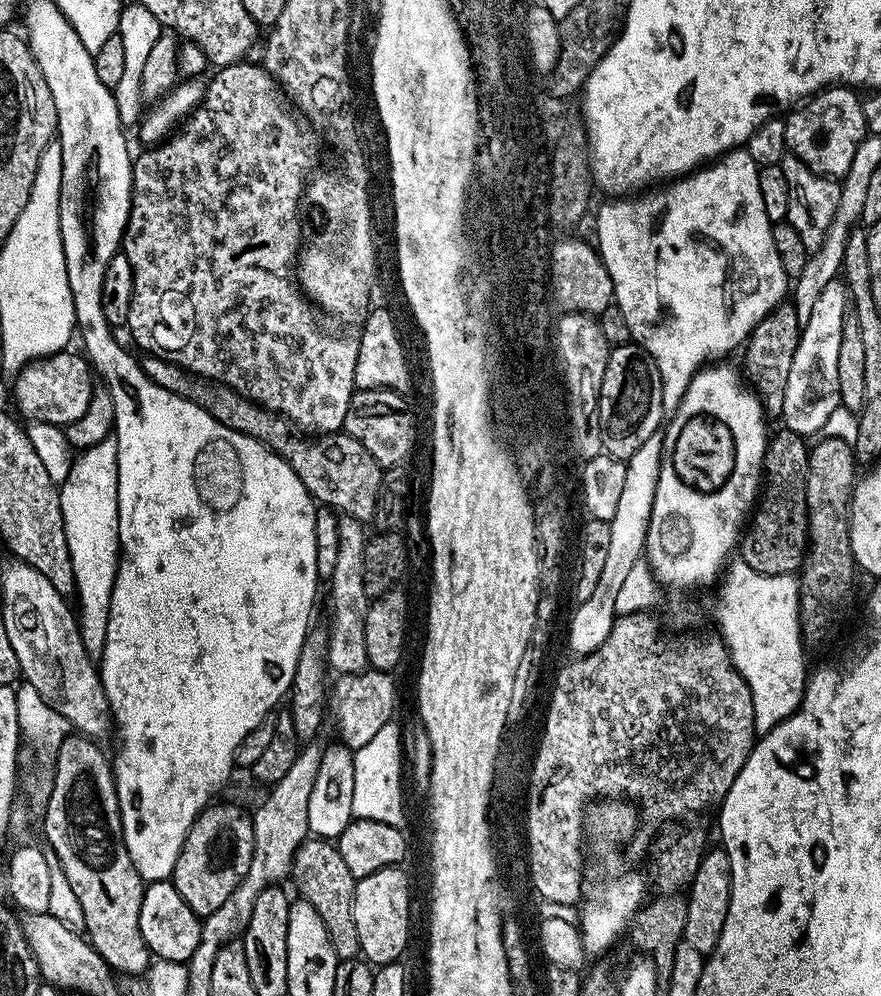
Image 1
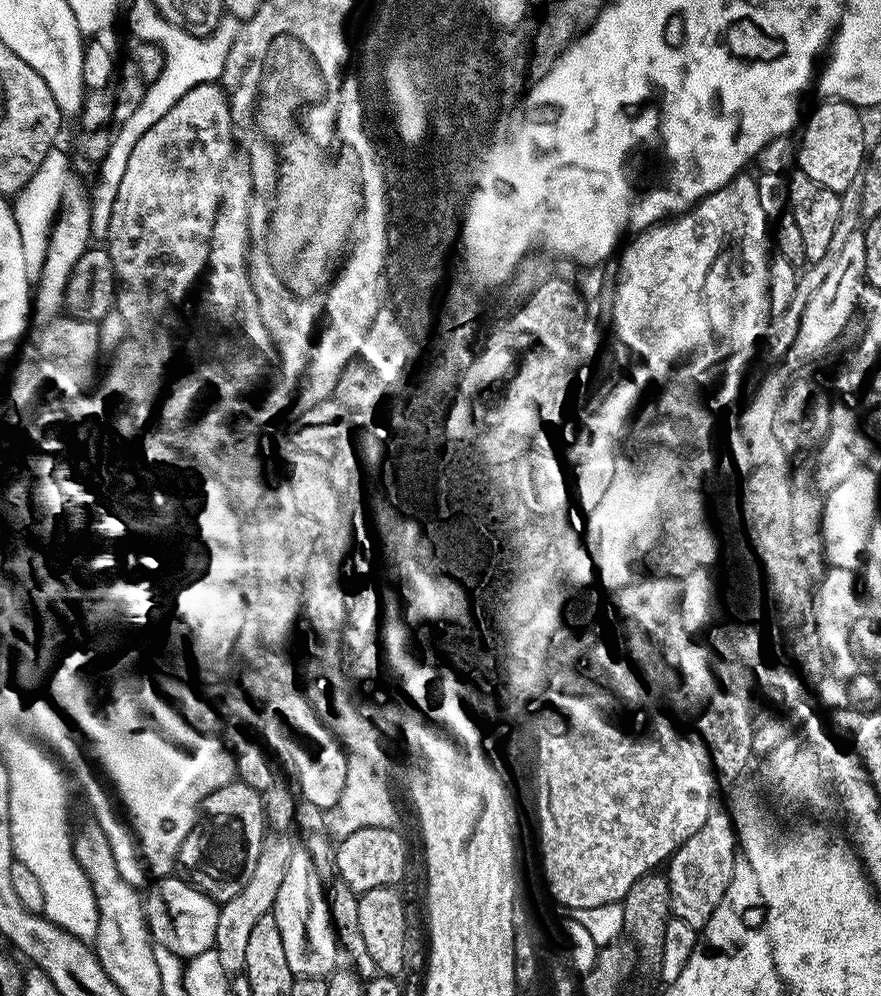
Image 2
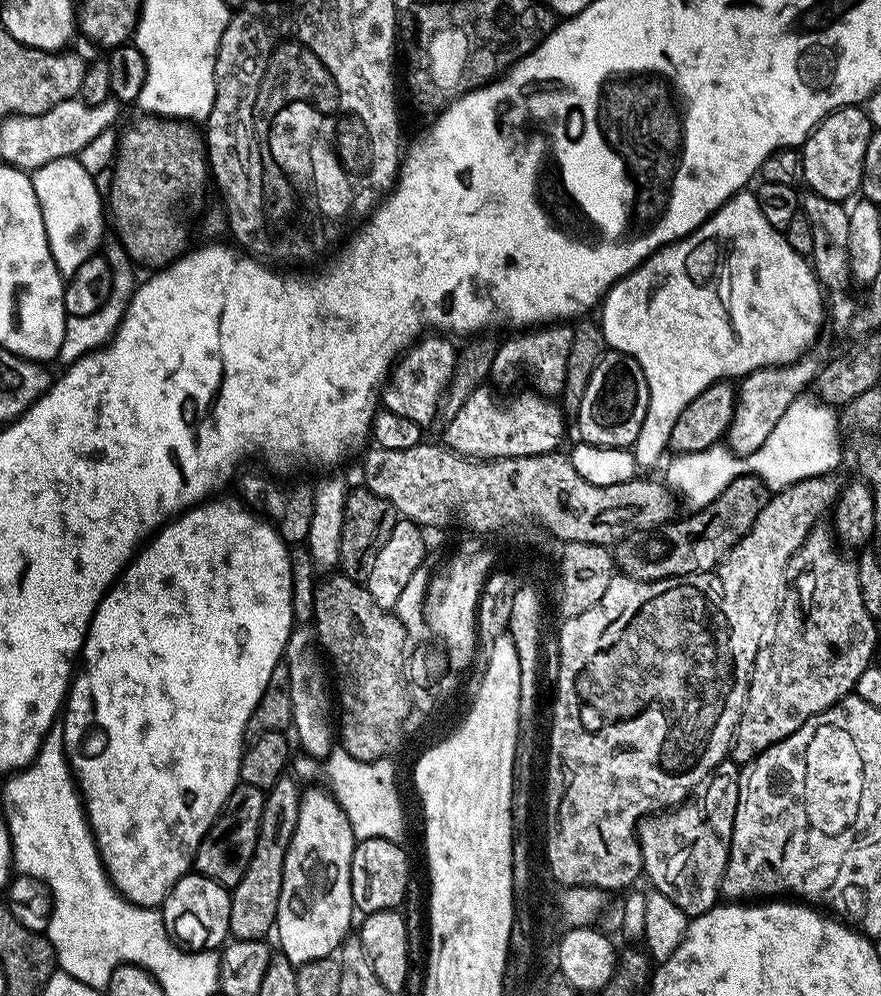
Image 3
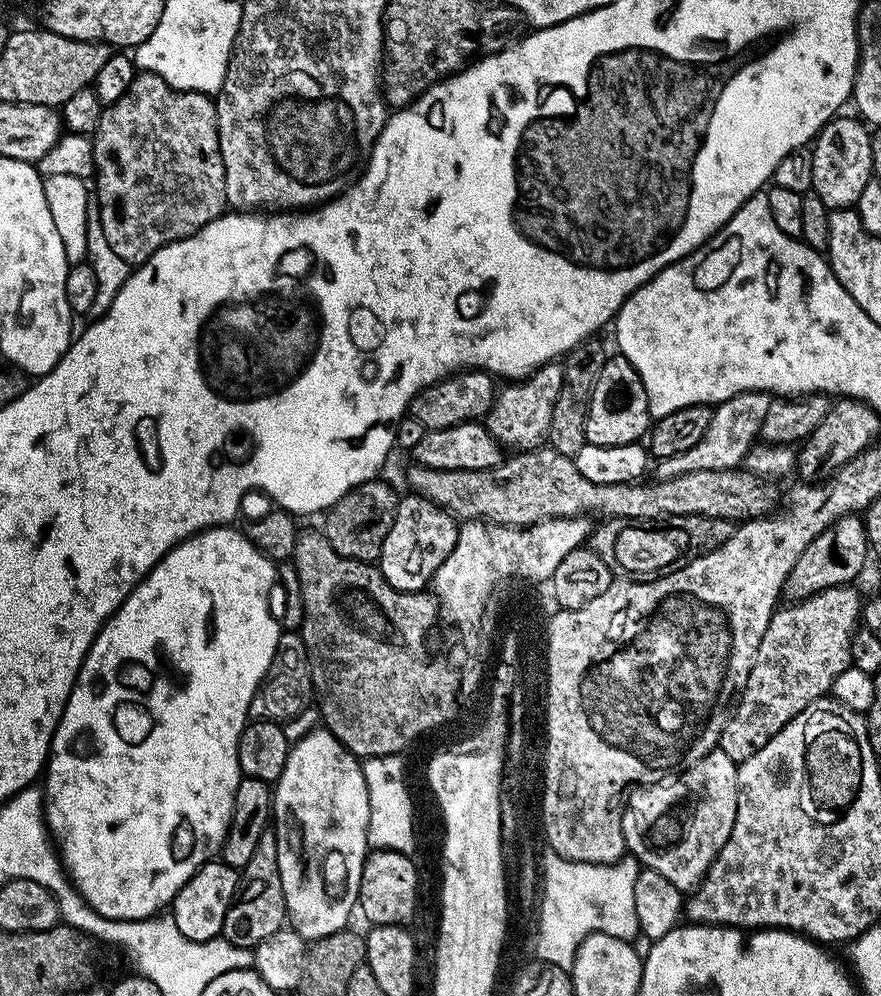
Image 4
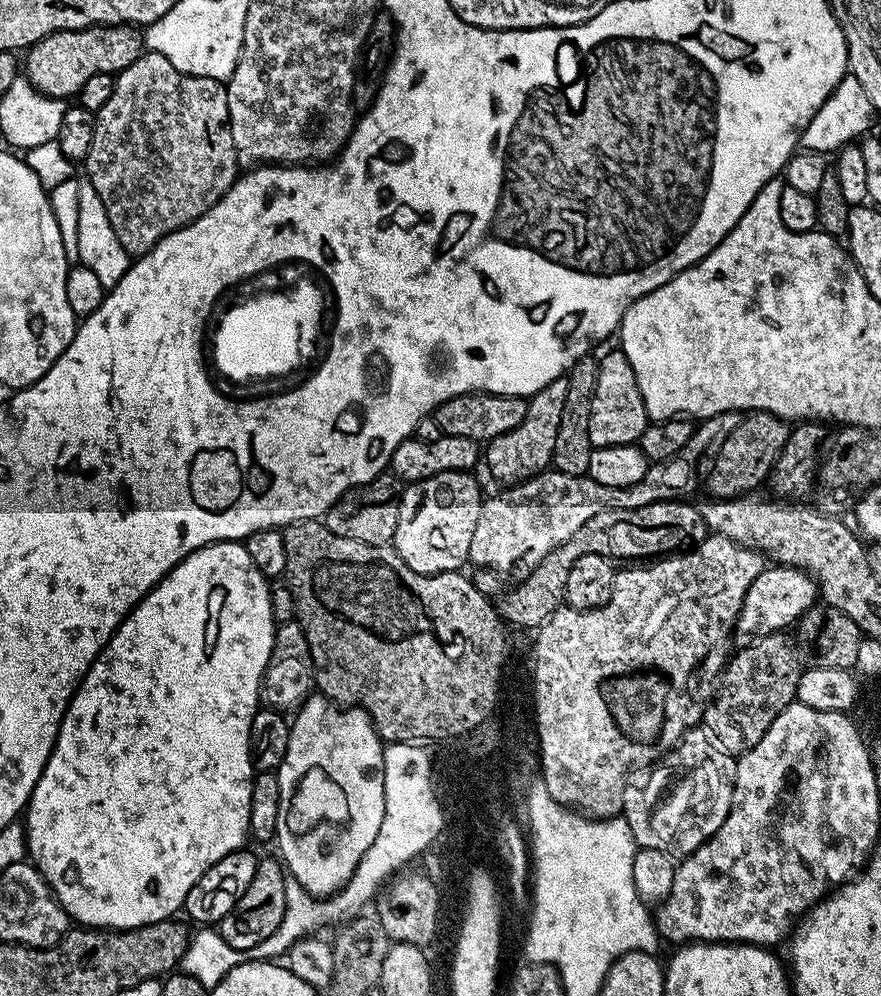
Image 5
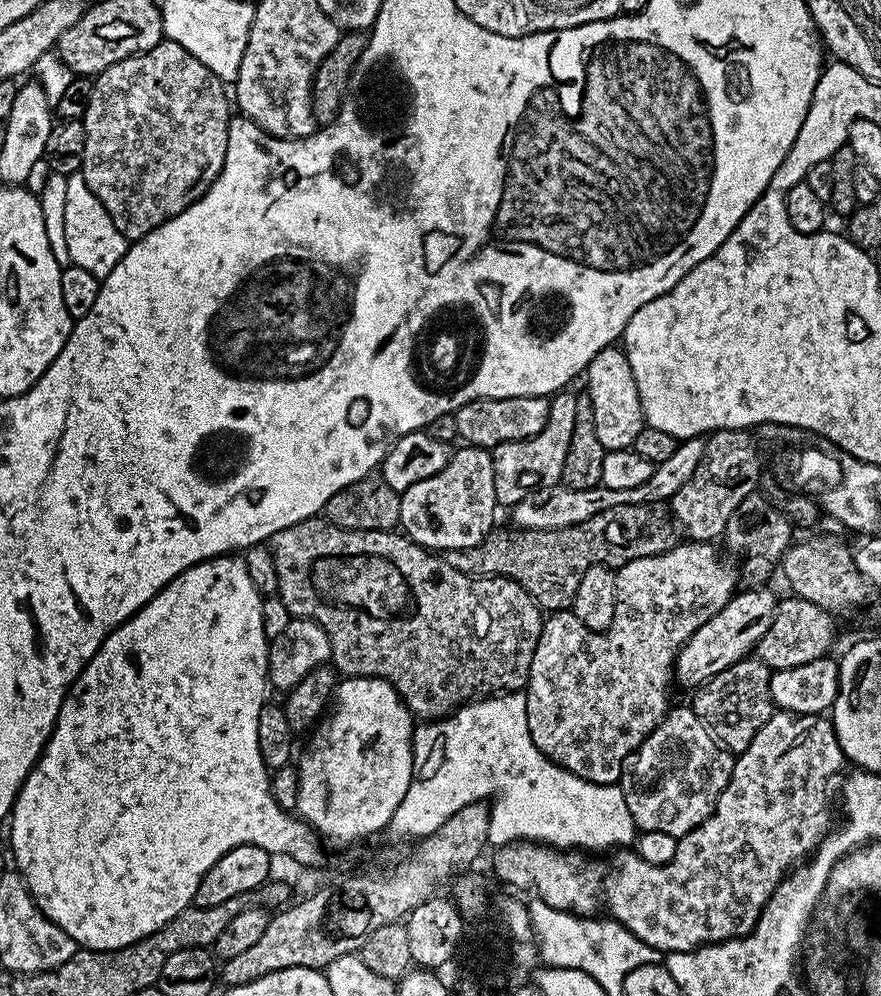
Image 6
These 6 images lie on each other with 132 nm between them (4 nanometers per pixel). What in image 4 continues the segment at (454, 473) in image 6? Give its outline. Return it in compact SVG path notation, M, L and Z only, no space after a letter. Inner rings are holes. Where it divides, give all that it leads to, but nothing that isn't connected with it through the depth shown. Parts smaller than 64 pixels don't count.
M404 494L400 497L394 526L382 542L378 567L386 582L399 592L423 592L433 583L433 576L442 562L454 550L459 538L457 517L440 508L425 496ZM408 495L408 496L407 496Z

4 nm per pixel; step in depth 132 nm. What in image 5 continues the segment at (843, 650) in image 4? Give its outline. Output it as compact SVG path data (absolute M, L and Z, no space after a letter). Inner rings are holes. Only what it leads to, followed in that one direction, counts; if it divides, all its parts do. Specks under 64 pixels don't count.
M783 631L760 637L741 647L724 666L712 702L704 711L702 727L713 736L719 748L731 756L743 756L762 742L762 734L770 730L774 718L797 699L801 671L800 656L791 638Z

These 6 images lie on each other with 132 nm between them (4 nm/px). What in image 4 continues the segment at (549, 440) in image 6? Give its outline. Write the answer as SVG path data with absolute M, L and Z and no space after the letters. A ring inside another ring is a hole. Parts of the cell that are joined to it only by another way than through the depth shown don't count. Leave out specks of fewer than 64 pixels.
M563 363L544 364L529 376L515 382L508 382L497 391L496 400L486 417L489 434L508 450L535 450L548 439L551 428L551 414L558 401L564 377Z

